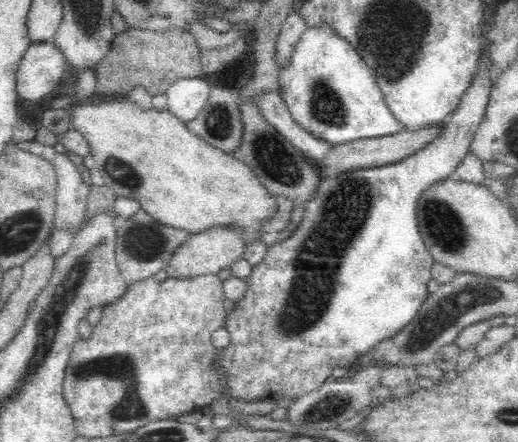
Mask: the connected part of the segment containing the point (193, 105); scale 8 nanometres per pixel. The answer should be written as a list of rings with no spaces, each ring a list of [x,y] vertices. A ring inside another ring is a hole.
[[[200,77],[176,80],[165,92],[167,109],[182,122],[190,122],[204,108],[210,88],[210,84]]]

